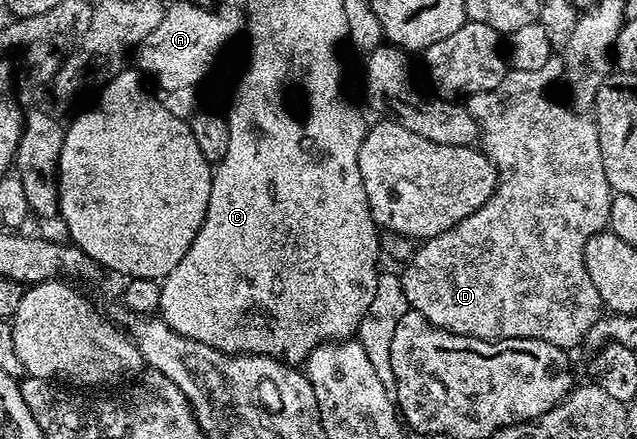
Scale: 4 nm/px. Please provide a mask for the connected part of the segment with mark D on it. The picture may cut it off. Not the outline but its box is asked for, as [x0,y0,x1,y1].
[400,57,614,349]

